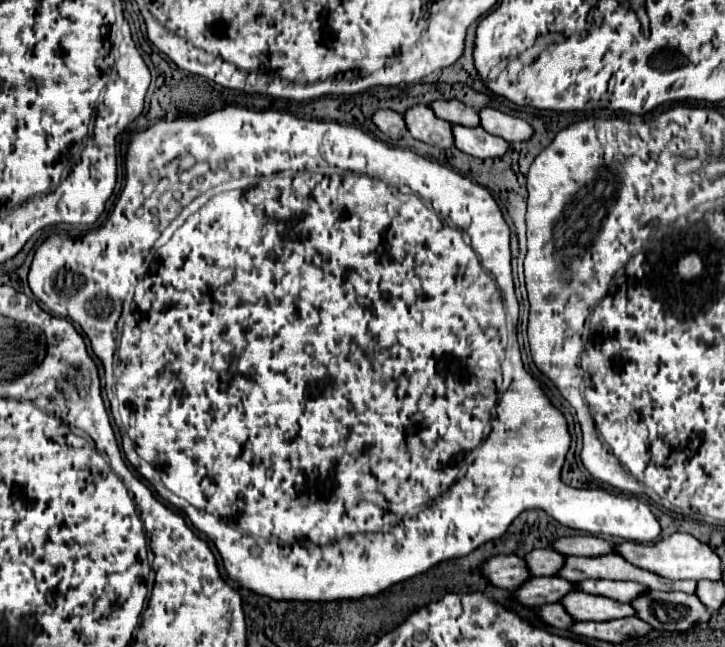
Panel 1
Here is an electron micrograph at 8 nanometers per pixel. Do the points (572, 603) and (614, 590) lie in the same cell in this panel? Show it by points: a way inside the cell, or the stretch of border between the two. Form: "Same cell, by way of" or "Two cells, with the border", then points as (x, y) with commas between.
Two cells, with the border (576, 591), (586, 592), (587, 594), (595, 596), (606, 596), (611, 600), (617, 600), (617, 602), (630, 603)

